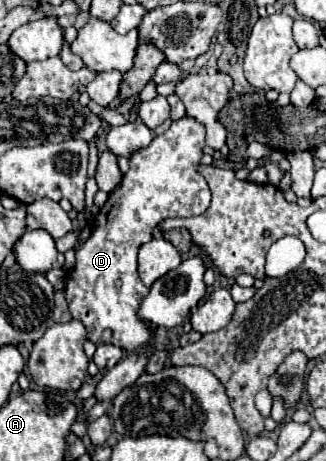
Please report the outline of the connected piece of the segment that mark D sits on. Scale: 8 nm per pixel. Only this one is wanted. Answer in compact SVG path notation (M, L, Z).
M185 116L173 122L167 132L155 136L147 148L137 150L131 156L129 172L123 176L119 186L109 194L105 206L99 210L93 234L77 250L75 270L69 274L65 284L65 298L69 312L73 320L79 320L85 326L87 338L93 344L97 346L113 344L127 352L133 352L137 348L149 346L149 342L153 340L155 326L139 318L139 304L149 294L149 288L139 280L137 274L137 250L143 242L151 240L151 232L161 220L169 216L197 216L207 210L211 202L211 192L205 178L197 172L199 160L203 156L203 146L205 146L205 126L199 120Z

